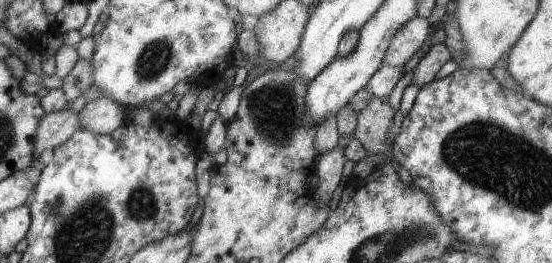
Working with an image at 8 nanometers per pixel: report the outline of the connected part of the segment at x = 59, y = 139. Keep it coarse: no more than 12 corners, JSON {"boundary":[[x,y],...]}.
{"boundary":[[70,109],[44,113],[37,124],[33,161],[79,127]]}

